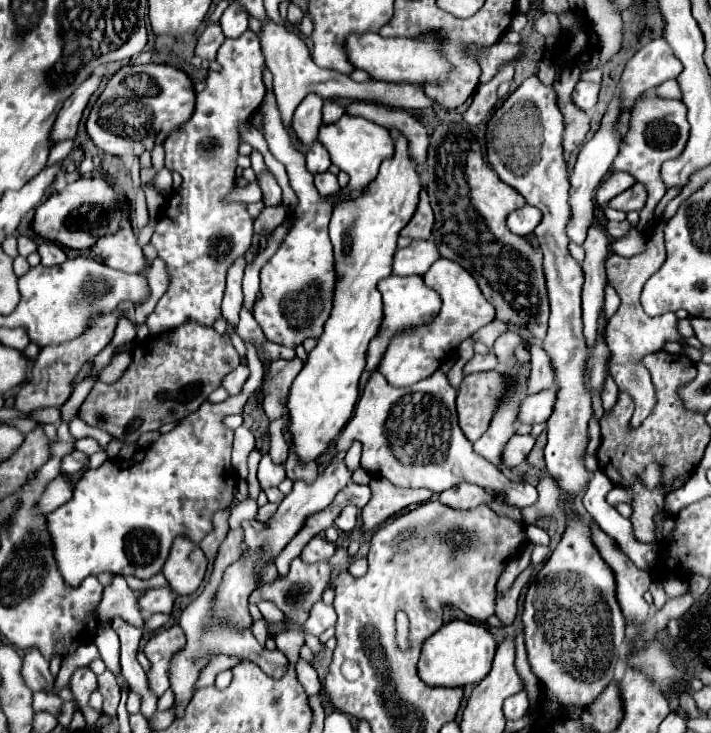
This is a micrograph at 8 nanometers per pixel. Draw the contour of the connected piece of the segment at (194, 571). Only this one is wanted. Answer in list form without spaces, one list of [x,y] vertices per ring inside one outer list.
[[[178,536],[170,548],[170,556],[164,564],[164,576],[170,588],[184,596],[196,592],[206,574],[208,560],[198,544],[186,536]]]

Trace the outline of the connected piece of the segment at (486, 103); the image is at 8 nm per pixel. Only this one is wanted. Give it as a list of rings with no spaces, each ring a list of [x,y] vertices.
[[[506,66],[488,84],[478,86],[478,90],[474,92],[474,100],[472,100],[470,108],[464,112],[464,122],[468,122],[470,126],[478,126],[478,124],[486,122],[492,116],[494,108],[496,108],[496,102],[498,102],[496,90],[498,90],[498,86],[502,82],[512,82],[512,76],[514,76],[514,68]]]

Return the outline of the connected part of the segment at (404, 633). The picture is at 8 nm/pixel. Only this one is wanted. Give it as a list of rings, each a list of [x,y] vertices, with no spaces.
[[[396,612],[396,644],[400,650],[408,648],[408,616],[404,612]]]

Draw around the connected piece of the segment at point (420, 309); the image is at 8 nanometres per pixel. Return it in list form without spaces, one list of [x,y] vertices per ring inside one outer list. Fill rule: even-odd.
[[[388,276],[384,278],[380,284],[378,284],[378,290],[382,292],[382,298],[384,298],[384,320],[382,320],[382,330],[380,334],[370,342],[368,346],[368,356],[366,356],[366,370],[372,372],[378,362],[382,360],[382,354],[386,352],[390,340],[396,336],[396,334],[402,334],[402,332],[410,332],[414,328],[420,328],[420,326],[426,326],[430,324],[438,312],[440,312],[440,298],[438,294],[428,288],[420,276],[406,276],[406,278],[398,278],[398,276]]]

